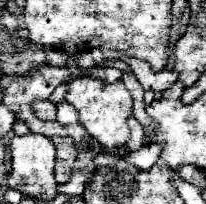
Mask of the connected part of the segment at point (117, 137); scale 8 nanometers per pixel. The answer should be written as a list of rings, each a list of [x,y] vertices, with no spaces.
[[[82,76],[68,84],[68,92],[66,92],[64,100],[68,100],[78,110],[78,122],[90,132],[92,138],[96,138],[100,142],[100,146],[104,150],[126,146],[126,142],[130,138],[126,118],[132,114],[132,96],[124,88],[122,82],[102,84],[102,80]]]

